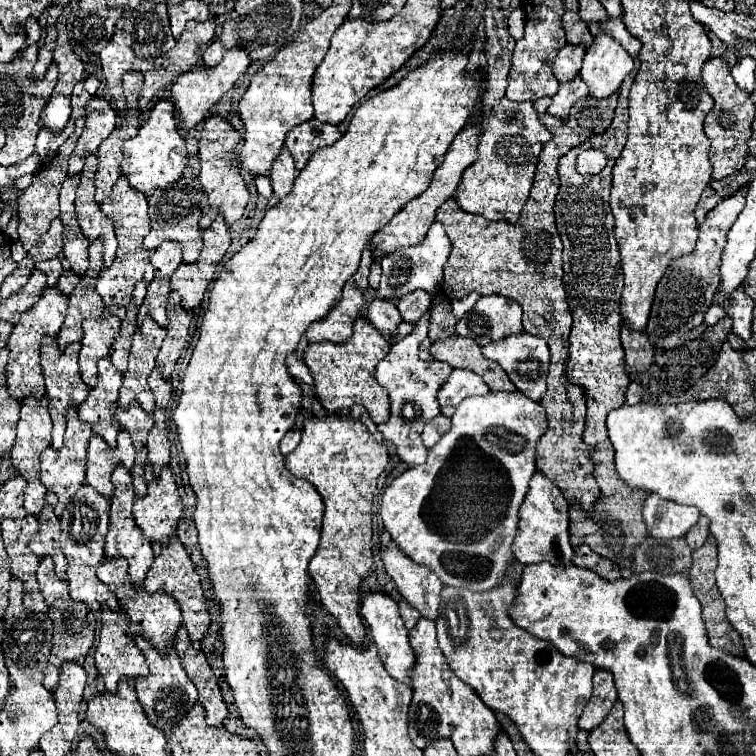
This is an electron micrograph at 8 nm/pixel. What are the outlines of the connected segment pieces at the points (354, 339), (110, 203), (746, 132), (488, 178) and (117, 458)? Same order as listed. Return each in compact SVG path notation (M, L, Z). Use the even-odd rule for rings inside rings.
M358 317L354 321L354 333L344 343L310 343L306 351L302 353L302 361L310 369L314 377L316 395L322 403L322 407L328 413L336 413L342 409L350 409L354 403L360 403L370 413L370 419L378 425L384 423L390 415L390 401L384 391L374 379L376 365L388 355L390 343L384 339L384 335L368 323L368 319Z
M124 175L118 177L118 181L114 183L110 195L102 201L102 211L114 221L116 227L116 239L118 239L118 251L114 257L114 263L110 267L104 267L98 275L96 281L96 291L102 297L104 305L120 305L126 307L132 299L132 287L138 281L146 281L150 283L154 279L154 269L150 265L150 257L148 257L148 249L144 247L144 237L150 231L150 217L148 217L148 203L144 193L138 193L130 187L128 179Z
M710 59L702 69L702 79L708 87L708 93L714 99L714 109L708 113L706 123L704 123L704 133L712 141L712 149L710 149L712 177L724 179L732 173L738 173L744 167L744 161L748 155L746 141L752 135L750 125L754 121L754 103L750 99L750 93L740 89L734 83L734 79L730 75L730 67L724 59Z
M504 97L484 119L484 131L478 143L478 161L474 163L474 167L468 167L468 171L464 171L456 191L456 203L466 213L478 213L492 221L516 221L530 195L538 155L548 139L550 131L540 123L538 113L530 101L516 103Z
M122 429L116 437L116 447L110 447L100 435L92 435L88 441L86 481L107 499L114 495L111 475L116 465L124 465L126 469L132 469L134 465L134 445L130 435Z

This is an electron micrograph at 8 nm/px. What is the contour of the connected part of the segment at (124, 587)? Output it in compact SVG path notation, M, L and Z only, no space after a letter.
M104 557L104 561L96 567L96 575L110 587L110 591L118 597L120 605L124 607L126 615L128 615L128 635L142 635L144 639L148 639L154 647L164 649L164 643L174 639L176 629L180 627L180 607L176 603L176 599L168 593L148 593L144 589L136 589L128 577L126 571L126 561L124 557Z

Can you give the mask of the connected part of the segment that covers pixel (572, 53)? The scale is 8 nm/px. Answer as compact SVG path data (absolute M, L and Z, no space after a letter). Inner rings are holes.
M566 45L560 49L560 53L554 59L554 75L560 83L566 83L568 79L576 77L582 67L584 47L580 45Z

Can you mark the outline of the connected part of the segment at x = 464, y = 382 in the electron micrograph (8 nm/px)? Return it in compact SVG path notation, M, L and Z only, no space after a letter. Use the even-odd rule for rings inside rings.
M454 369L448 377L448 381L438 391L438 405L452 405L456 407L460 401L464 401L468 395L484 395L488 393L488 385L484 379L472 371L466 369Z

